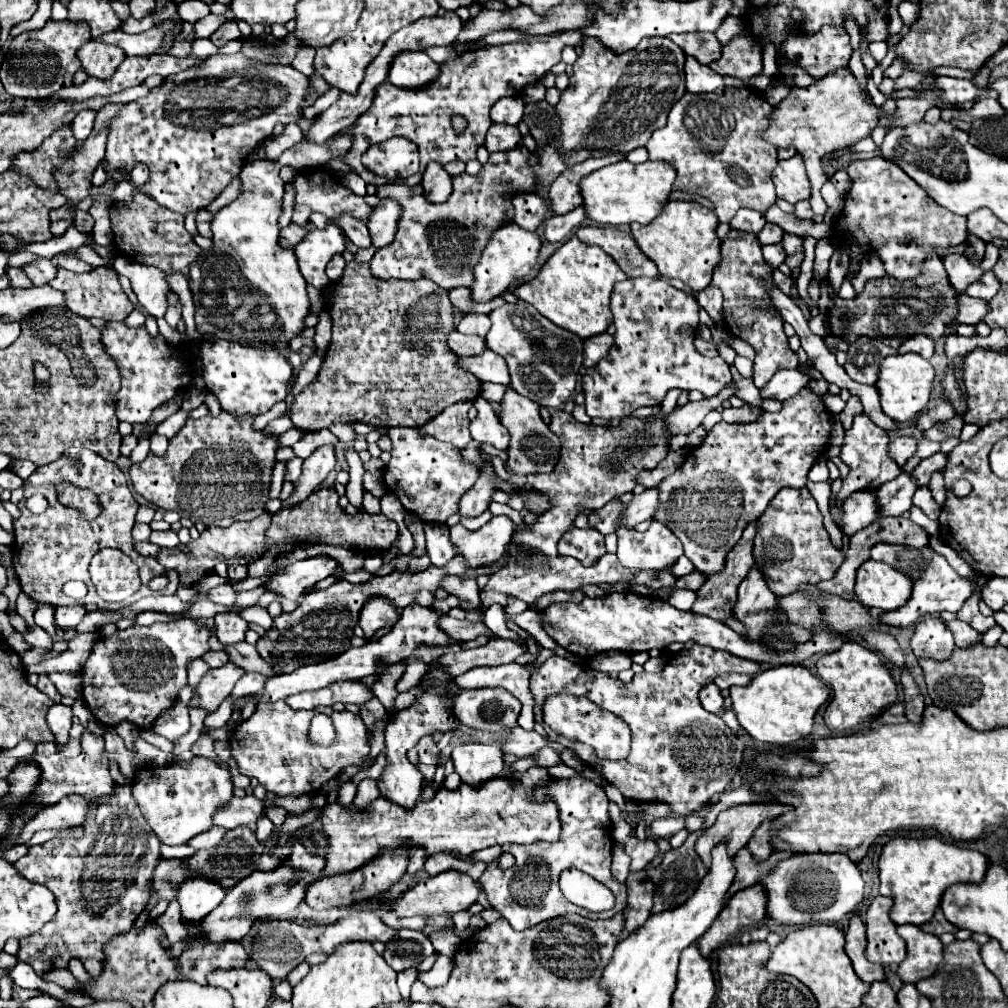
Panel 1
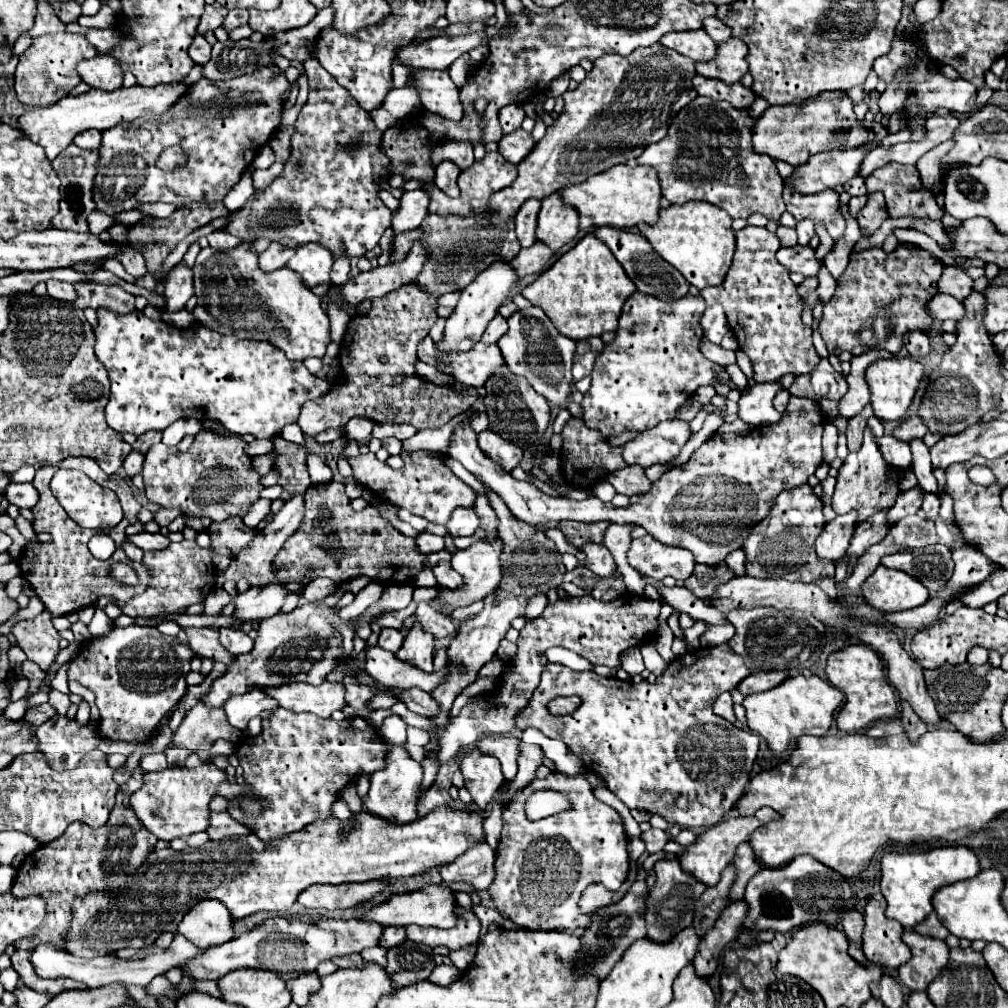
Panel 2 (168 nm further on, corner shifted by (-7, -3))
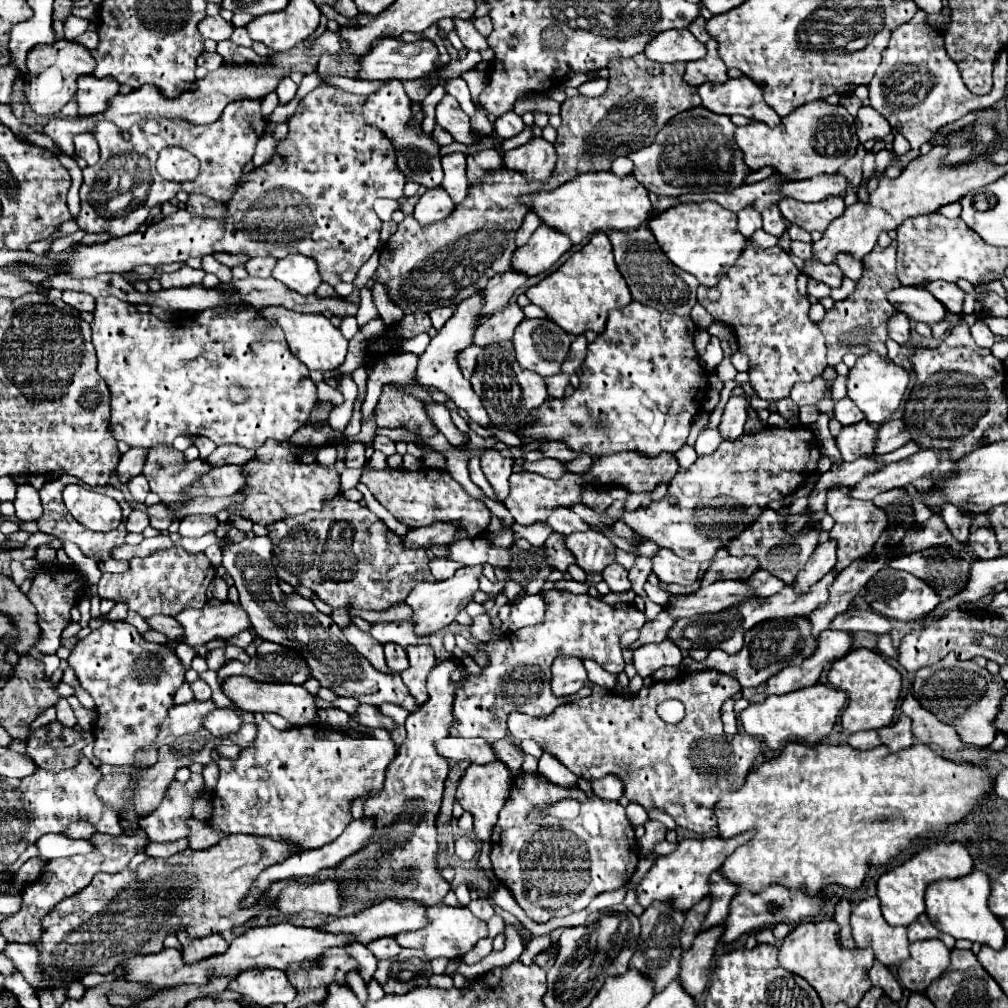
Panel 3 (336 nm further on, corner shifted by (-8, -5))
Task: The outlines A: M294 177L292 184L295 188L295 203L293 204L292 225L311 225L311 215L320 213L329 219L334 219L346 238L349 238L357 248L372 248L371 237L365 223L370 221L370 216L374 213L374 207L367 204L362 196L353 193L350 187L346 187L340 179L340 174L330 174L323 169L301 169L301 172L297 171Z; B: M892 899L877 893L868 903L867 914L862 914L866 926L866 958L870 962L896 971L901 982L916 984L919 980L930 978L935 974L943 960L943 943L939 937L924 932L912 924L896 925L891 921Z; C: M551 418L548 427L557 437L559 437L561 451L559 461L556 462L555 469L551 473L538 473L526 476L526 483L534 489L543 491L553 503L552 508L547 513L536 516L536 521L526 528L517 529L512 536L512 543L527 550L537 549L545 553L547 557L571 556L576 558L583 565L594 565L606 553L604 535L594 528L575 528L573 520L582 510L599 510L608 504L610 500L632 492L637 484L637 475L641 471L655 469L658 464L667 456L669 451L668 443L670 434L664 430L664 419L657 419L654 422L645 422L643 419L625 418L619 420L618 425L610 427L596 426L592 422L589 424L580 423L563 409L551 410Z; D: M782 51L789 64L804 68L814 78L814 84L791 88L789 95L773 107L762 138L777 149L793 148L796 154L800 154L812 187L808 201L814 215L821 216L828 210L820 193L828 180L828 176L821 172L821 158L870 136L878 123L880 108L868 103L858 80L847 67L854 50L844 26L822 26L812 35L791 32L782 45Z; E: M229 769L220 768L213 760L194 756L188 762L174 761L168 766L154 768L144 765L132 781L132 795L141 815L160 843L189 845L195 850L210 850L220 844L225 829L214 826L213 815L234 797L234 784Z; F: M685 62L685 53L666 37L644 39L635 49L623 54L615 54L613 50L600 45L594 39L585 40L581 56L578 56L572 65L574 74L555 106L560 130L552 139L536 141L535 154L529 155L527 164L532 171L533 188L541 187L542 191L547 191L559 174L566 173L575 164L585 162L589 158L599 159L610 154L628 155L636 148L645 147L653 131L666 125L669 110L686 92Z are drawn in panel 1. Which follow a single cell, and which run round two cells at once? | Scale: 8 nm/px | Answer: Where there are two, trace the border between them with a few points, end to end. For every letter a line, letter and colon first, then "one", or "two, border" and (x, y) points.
A: two, border (333, 218), (345, 215), (354, 217), (364, 224)
B: two, border (896, 925), (896, 933), (905, 945), (905, 957), (894, 968)
C: two, border (574, 527), (570, 528), (558, 540), (557, 551), (560, 554)
D: two, border (846, 67), (839, 67), (814, 81)
E: two, border (213, 826), (197, 833), (187, 843)
F: one

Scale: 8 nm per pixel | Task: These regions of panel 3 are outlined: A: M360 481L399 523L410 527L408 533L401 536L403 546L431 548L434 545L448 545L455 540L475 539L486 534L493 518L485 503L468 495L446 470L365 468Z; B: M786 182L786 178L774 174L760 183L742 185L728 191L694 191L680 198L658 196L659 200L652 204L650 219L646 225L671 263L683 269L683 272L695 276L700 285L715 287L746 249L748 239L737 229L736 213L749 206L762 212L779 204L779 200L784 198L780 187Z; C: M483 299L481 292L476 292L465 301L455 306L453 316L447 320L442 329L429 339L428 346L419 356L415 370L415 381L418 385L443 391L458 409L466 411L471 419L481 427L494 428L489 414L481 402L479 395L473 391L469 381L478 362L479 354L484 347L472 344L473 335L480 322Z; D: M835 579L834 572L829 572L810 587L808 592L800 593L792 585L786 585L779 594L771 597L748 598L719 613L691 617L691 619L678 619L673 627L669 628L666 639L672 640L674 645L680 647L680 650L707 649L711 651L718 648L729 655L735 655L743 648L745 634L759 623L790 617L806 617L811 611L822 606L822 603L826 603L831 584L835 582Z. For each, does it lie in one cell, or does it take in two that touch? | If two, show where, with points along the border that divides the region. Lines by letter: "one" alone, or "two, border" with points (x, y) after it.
A: two, border (410, 528), (430, 525), (437, 521), (450, 523), (456, 529), (455, 539)
B: two, border (735, 213), (719, 202), (708, 199), (699, 202), (677, 203), (650, 218)
C: two, border (471, 343), (457, 354), (457, 366), (468, 380)
D: one

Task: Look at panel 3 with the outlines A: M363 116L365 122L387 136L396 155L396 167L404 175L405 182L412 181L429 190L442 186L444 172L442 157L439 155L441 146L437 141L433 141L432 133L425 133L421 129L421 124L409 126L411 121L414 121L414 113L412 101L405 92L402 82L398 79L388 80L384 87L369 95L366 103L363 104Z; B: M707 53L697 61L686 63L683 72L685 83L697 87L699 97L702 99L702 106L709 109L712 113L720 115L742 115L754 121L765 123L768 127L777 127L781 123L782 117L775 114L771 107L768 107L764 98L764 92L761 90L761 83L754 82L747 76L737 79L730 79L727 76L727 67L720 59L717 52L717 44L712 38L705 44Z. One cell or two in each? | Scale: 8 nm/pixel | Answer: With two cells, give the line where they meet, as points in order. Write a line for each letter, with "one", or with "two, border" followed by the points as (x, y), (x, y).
A: one
B: two, border (729, 79), (724, 82), (702, 82), (697, 87)

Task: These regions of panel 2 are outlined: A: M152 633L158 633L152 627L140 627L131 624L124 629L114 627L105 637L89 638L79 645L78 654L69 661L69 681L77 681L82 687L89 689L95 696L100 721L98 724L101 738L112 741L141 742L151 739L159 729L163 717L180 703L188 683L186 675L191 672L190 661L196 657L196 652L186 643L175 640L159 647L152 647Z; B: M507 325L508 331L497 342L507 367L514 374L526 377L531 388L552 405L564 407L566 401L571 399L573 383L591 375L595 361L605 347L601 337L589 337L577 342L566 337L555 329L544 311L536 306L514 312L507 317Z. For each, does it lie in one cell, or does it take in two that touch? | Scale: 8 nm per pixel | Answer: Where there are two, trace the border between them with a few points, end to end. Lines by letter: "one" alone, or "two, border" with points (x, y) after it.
A: one
B: two, border (577, 342), (572, 364), (573, 382)

